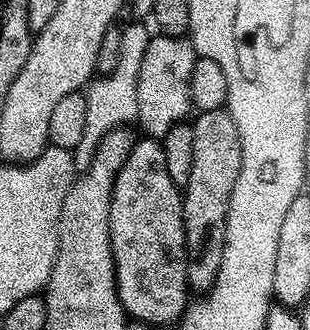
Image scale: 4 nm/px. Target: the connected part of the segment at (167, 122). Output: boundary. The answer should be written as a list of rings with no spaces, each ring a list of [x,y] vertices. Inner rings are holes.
[[[165,36],[151,37],[148,52],[144,52],[142,67],[138,73],[137,125],[142,125],[147,135],[161,136],[170,131],[178,122],[185,122],[191,117],[192,103],[190,100],[190,85],[196,65],[194,43],[189,37],[167,38]]]

